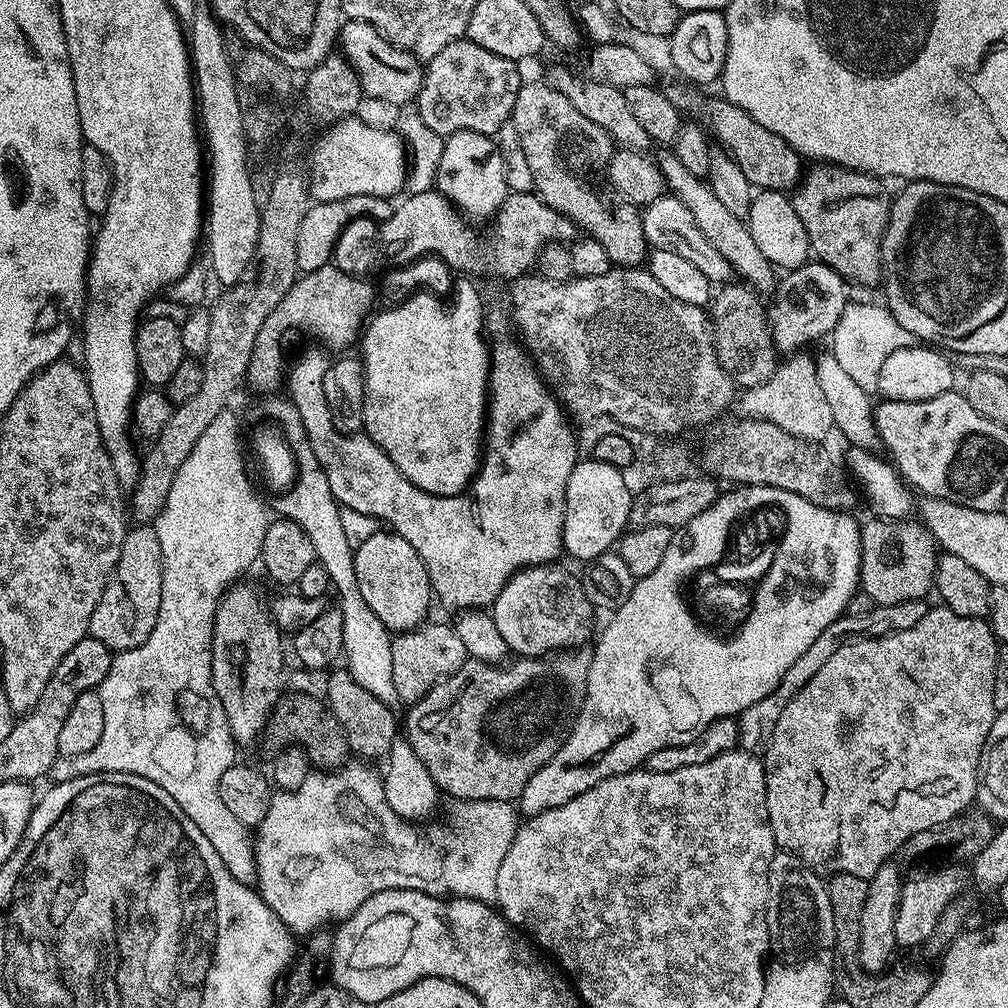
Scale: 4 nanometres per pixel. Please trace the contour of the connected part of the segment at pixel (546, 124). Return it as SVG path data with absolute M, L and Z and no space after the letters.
M546 82L521 83L510 123L518 130L522 151L526 153L526 162L530 162L530 174L534 174L535 191L540 199L546 202L546 206L550 206L558 214L570 218L576 223L577 229L581 233L602 242L602 246L606 246L606 254L610 254L613 265L643 265L649 255L650 245L647 238L644 237L640 212L627 202L612 204L613 197L604 196L603 190L595 184L595 172L599 168L601 171L607 165L614 151L614 142L604 133L602 126L590 122L590 118L582 118L582 113L574 110L574 106L570 106L570 98L558 94L558 90L554 90Z

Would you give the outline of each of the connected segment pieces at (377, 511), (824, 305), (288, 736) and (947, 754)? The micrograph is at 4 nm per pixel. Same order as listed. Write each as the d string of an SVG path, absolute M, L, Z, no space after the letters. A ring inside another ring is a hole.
M489 315L486 332L490 337L490 367L486 400L486 443L482 448L479 472L470 487L459 496L435 496L423 492L400 473L387 454L367 434L345 434L334 426L322 378L330 363L327 351L308 348L286 372L287 395L298 408L310 447L325 471L330 490L340 508L370 514L378 522L384 520L391 531L397 532L422 558L432 583L435 599L456 610L476 610L491 605L502 586L515 572L533 564L551 564L564 552L564 511L566 482L572 467L578 463L578 436L568 423L561 403L544 383L536 361L528 355L523 343L514 335L509 317Z
M809 262L800 268L793 268L785 276L788 277L785 280L783 277L775 285L776 297L772 304L770 300L770 327L777 353L792 354L819 336L827 337L835 328L838 318L842 318L842 310L850 303L850 296L844 289L844 277L819 262Z
M287 691L281 695L269 720L269 734L281 740L281 745L295 745L298 738L304 738L301 746L313 767L320 770L335 770L341 767L349 757L350 749L341 724L334 718L327 705L317 696Z
M943 606L929 607L922 622L910 626L910 630L891 632L888 636L849 640L830 657L822 670L814 674L786 702L782 710L782 718L778 718L778 726L774 726L774 734L768 743L768 751L763 753L764 781L766 782L766 806L768 821L777 845L785 852L791 852L807 868L817 874L835 874L845 872L858 878L868 880L876 873L878 866L889 863L897 851L914 834L922 830L930 830L930 826L938 826L959 812L965 811L976 799L976 781L980 778L980 755L984 753L984 743L990 734L990 726L994 726L997 711L994 706L994 666L998 641L992 632L992 625L987 619L978 616L954 614L954 610Z

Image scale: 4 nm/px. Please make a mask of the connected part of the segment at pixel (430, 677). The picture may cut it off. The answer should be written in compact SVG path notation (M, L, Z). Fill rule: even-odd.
M425 622L419 628L411 628L408 632L391 637L393 684L404 706L418 703L433 686L441 684L448 676L453 676L470 659L466 646L462 646L462 638L458 638L456 629L451 623L432 623Z

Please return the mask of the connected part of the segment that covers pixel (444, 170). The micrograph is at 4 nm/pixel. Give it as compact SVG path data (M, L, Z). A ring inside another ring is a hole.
M462 130L447 137L441 162L438 163L434 188L469 221L491 221L510 194L506 177L502 175L502 158L496 148L495 139L470 130Z

